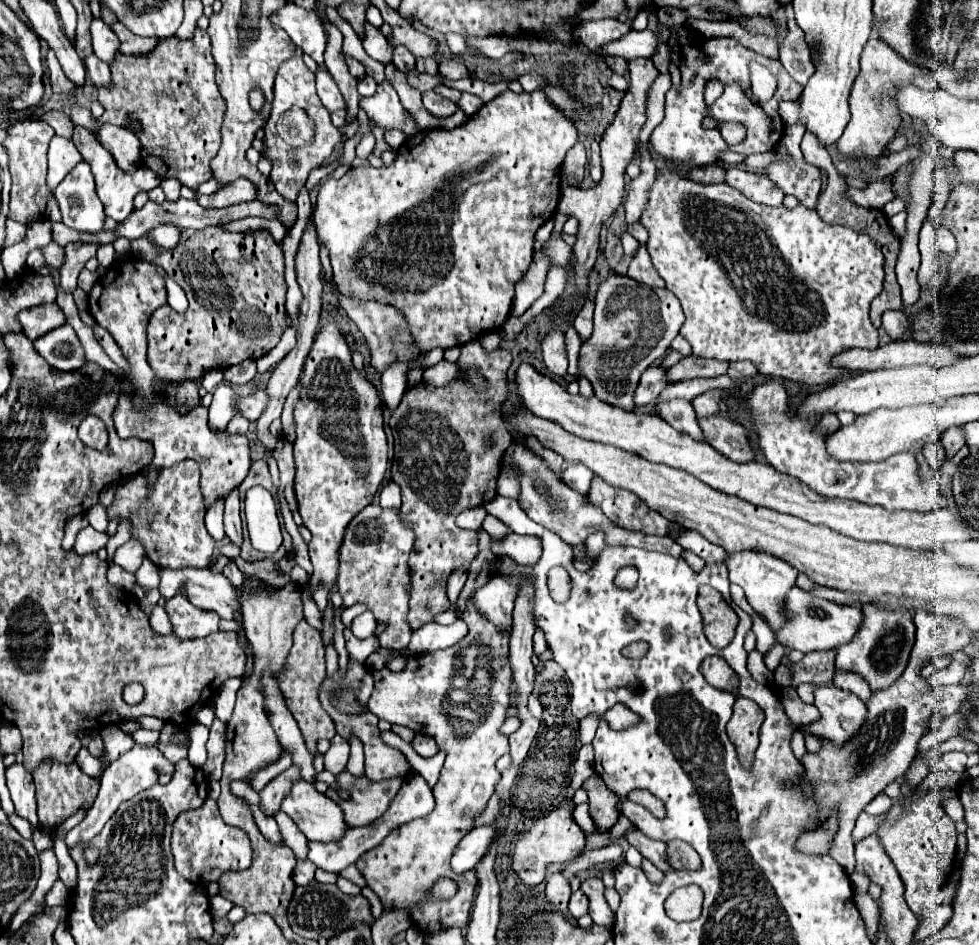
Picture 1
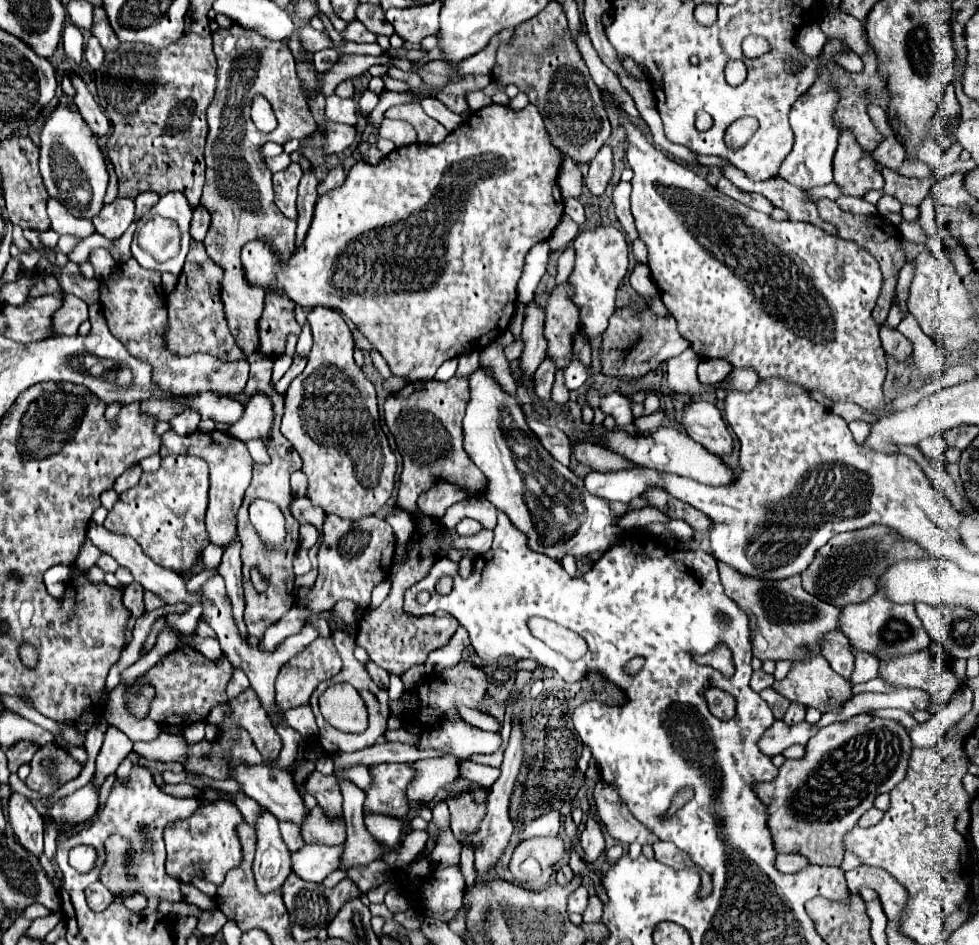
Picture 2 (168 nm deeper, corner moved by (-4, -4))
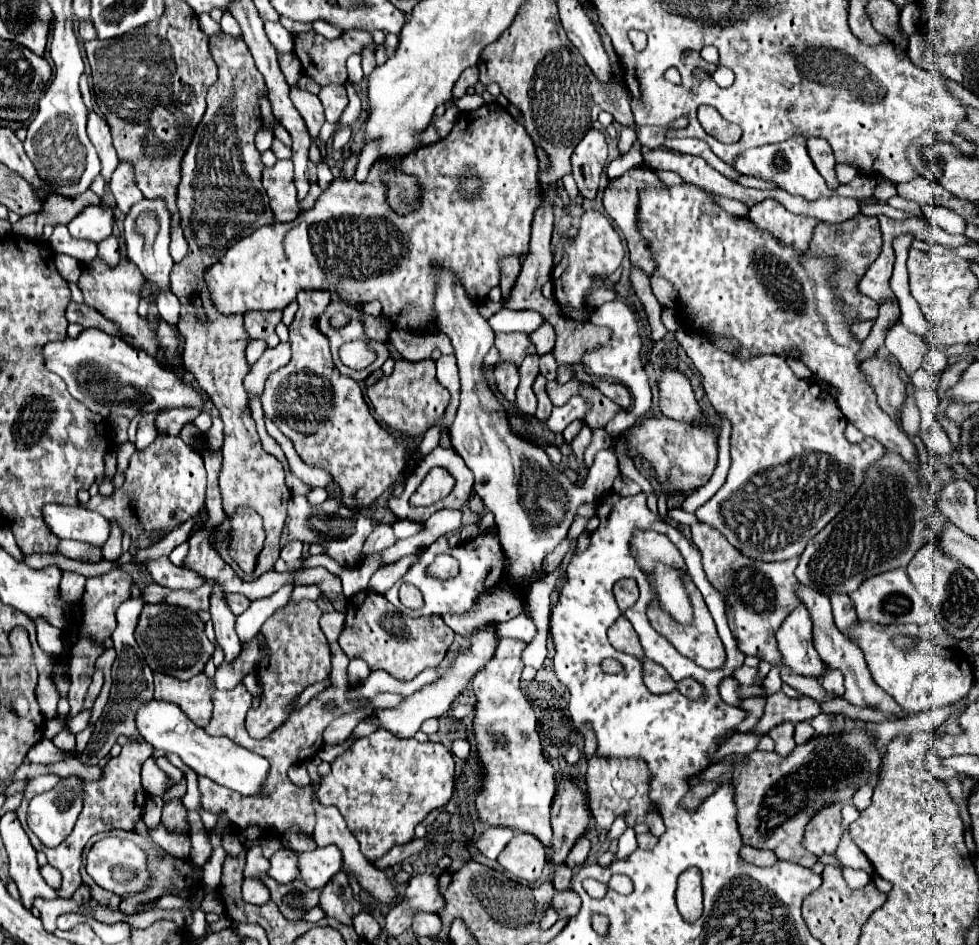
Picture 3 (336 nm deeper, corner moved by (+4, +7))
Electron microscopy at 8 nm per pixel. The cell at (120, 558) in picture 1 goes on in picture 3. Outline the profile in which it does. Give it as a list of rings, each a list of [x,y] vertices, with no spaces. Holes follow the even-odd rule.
[[[62,539],[56,547],[56,551],[64,557],[70,557],[70,559],[80,559],[80,561],[86,561],[86,563],[98,563],[102,561],[102,551],[94,545],[86,545],[86,543],[78,543],[78,541],[68,541],[68,539]]]

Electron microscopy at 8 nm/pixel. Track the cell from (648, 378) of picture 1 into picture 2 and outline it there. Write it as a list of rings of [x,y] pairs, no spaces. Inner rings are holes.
[[[620,390],[610,392],[602,400],[602,410],[606,414],[614,414],[616,424],[622,428],[630,428],[634,424],[634,414],[632,414],[632,398]]]

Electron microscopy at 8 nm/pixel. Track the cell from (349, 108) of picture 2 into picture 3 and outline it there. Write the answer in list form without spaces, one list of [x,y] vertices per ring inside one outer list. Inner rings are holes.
[[[326,85],[320,89],[318,93],[324,109],[326,109],[326,121],[328,123],[338,123],[342,111],[348,105],[348,97],[346,97],[346,89],[344,85]]]

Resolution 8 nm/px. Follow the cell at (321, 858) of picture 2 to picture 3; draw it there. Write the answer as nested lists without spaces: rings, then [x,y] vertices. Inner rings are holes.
[[[280,849],[270,857],[270,869],[266,871],[268,877],[272,877],[276,883],[286,885],[298,877],[298,865],[294,865],[294,853],[292,849]]]

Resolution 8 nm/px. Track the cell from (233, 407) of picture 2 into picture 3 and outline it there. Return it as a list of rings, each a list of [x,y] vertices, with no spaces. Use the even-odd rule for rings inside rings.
[[[84,329],[78,339],[66,339],[46,345],[46,367],[66,381],[74,399],[90,411],[112,421],[116,417],[134,419],[138,413],[172,407],[196,407],[202,411],[202,397],[172,371],[162,369],[154,357],[136,349],[120,337],[110,337],[100,329]]]

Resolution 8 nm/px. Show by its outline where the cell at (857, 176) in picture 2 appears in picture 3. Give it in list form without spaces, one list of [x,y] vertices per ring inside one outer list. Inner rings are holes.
[[[812,137],[806,141],[806,149],[808,149],[808,155],[816,167],[816,171],[824,177],[828,189],[836,189],[840,183],[836,181],[836,175],[834,175],[834,153],[830,149],[830,145],[826,145],[826,141],[822,141],[822,137]]]

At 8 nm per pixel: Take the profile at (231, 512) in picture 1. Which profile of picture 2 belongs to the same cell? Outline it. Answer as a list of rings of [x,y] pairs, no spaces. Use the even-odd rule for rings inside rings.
[[[236,536],[230,546],[224,550],[222,564],[220,564],[220,576],[226,580],[226,592],[230,596],[230,602],[234,604],[234,618],[238,620],[238,628],[242,628],[242,636],[248,638],[242,614],[244,614],[244,596],[242,596],[242,560],[240,560],[240,538]]]

